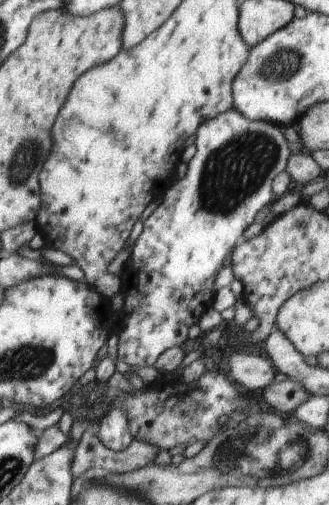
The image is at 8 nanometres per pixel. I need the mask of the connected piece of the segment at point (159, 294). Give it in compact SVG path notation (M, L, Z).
M234 108L220 113L217 117L204 121L198 127L194 145L196 145L196 155L194 155L190 163L185 165L188 171L186 171L184 179L177 179L178 181L171 185L163 196L162 203L143 222L144 230L133 245L132 254L121 273L120 293L124 297L124 311L130 311L130 313L126 313L126 324L119 336L118 358L126 363L126 365L130 365L130 367L153 366L160 359L160 355L164 351L172 347L179 347L182 343L188 341L190 327L198 324L200 317L208 311L209 307L213 306L216 292L214 290L215 280L220 270L228 264L234 247L243 241L244 232L253 223L256 214L263 207L268 206L277 199L273 191L273 182L280 173L286 172L288 159L291 157L286 137L279 126L272 125L272 123L264 123L264 121L248 121L244 115L240 115L240 111L236 111Z

